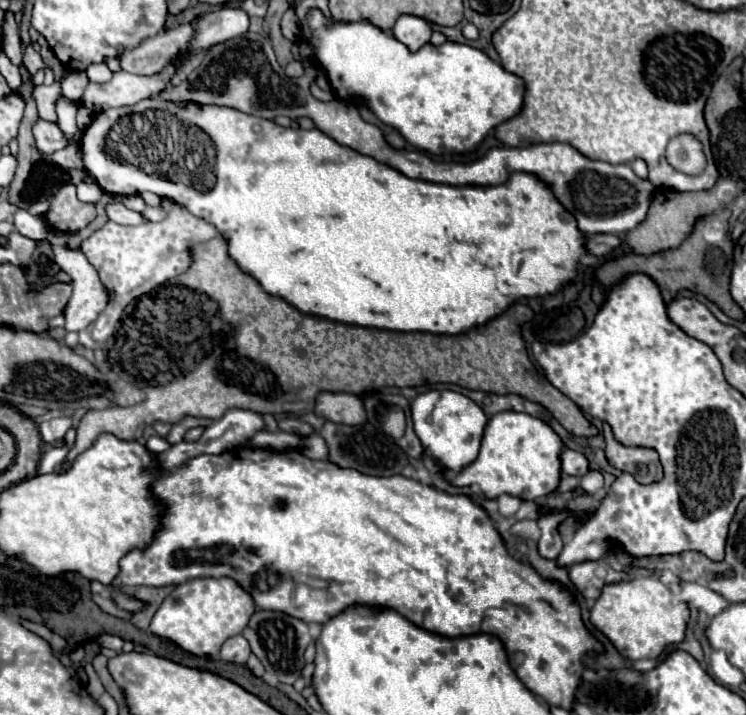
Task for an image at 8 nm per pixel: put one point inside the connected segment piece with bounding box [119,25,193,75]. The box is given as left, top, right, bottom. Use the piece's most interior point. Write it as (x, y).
(150, 54)

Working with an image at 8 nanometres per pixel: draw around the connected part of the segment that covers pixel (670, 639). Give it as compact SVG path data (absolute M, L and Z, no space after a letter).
M633 577L629 581L611 583L601 589L589 619L625 659L653 659L659 657L667 645L681 643L685 637L689 609L687 603L677 599L677 591L677 587L671 591L669 585L651 577Z

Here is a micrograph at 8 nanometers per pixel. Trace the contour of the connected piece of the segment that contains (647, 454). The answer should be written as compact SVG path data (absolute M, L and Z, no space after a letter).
M603 423L605 437L605 457L611 467L631 473L639 483L653 483L663 479L663 469L659 457L653 449L647 447L625 447L613 439L611 427Z

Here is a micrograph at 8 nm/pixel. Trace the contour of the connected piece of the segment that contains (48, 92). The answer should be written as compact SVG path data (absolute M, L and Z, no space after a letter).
M55 81L51 87L47 87L47 85L35 87L33 95L35 95L35 101L37 101L39 117L41 117L41 119L51 119L53 123L57 123L55 103L57 103L59 97L61 97L61 81Z

